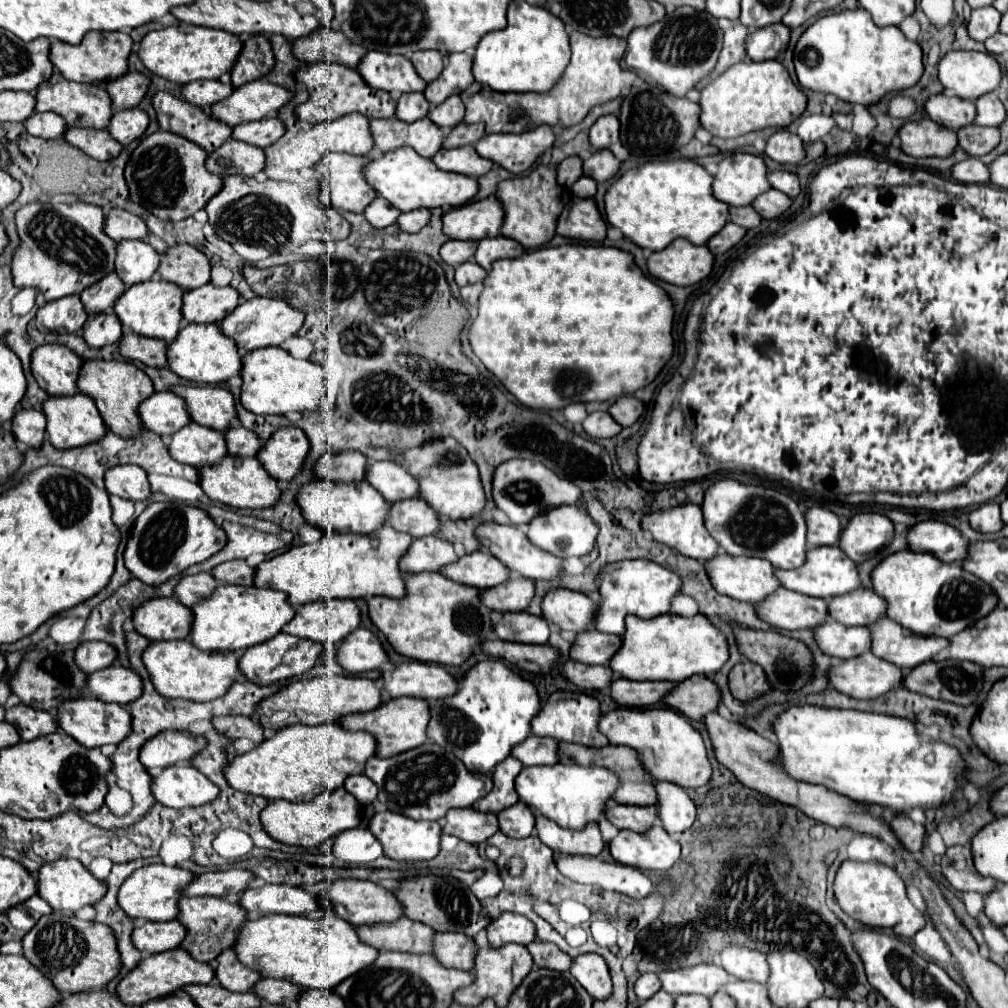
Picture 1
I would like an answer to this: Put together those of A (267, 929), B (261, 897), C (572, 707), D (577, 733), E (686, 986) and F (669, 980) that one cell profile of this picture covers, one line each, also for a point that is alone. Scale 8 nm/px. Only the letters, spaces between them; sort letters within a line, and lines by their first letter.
A
B
C D
E F

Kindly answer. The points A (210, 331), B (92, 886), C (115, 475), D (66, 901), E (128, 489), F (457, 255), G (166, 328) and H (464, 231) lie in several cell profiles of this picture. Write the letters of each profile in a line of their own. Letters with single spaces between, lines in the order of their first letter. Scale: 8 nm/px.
A
B D
C E
F
G
H

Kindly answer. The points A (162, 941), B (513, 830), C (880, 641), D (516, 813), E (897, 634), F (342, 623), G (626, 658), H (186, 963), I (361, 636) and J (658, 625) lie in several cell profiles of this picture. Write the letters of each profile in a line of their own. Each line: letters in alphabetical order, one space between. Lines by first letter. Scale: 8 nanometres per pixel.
A
B D
C E
F
G J
H
I

